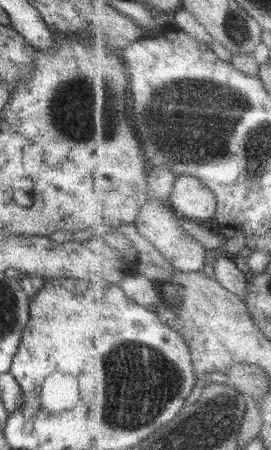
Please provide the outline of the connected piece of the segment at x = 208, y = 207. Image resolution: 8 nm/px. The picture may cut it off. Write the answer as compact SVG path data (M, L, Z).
M185 174L179 176L170 204L179 207L179 215L187 215L187 220L210 224L218 213L219 198L200 177Z

